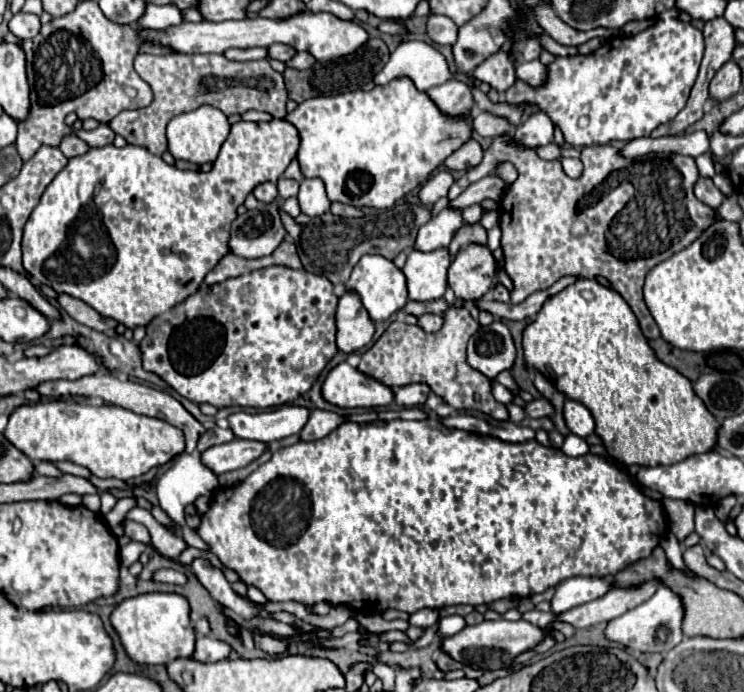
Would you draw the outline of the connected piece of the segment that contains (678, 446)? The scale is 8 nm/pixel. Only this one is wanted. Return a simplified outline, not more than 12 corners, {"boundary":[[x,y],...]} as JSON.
{"boundary":[[597,280],[545,300],[527,368],[627,466],[711,450],[719,422]]}

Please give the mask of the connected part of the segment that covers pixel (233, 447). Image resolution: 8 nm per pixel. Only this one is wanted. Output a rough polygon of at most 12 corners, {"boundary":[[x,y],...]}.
{"boundary":[[231,440],[201,452],[217,476],[243,468],[267,444]]}

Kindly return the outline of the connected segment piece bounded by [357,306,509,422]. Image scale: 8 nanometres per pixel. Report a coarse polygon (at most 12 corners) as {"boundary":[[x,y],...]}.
{"boundary":[[449,308],[439,332],[391,322],[357,366],[389,388],[423,382],[445,404],[509,418],[469,368],[479,328]]}

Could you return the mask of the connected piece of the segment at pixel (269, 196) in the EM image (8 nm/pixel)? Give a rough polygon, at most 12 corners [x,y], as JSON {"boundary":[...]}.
{"boundary":[[257,184],[253,196],[259,202],[271,204],[275,200],[275,184]]}

